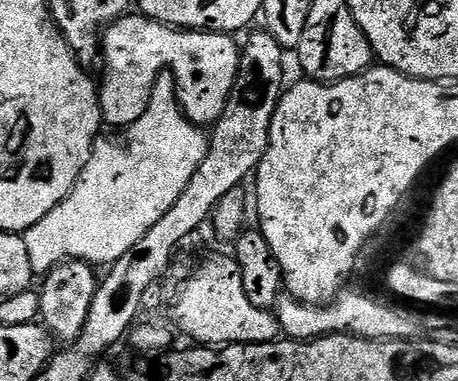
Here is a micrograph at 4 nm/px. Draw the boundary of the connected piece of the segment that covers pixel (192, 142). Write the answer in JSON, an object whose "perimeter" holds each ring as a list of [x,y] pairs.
{"perimeter":[[[168,71],[158,75],[158,79],[154,83],[154,91],[150,95],[150,103],[146,107],[146,115],[142,115],[142,119],[138,119],[131,125],[126,136],[128,136],[128,142],[125,145],[119,145],[116,141],[104,141],[105,139],[97,140],[94,151],[90,155],[90,163],[86,163],[86,167],[82,167],[82,175],[78,175],[78,183],[74,183],[70,195],[66,199],[62,199],[62,203],[58,203],[58,207],[54,207],[54,211],[50,211],[50,215],[46,215],[46,219],[34,223],[34,227],[30,227],[23,233],[26,251],[30,251],[33,274],[47,275],[65,261],[87,261],[96,267],[101,267],[100,265],[111,267],[118,259],[122,259],[122,255],[126,255],[126,251],[130,251],[134,247],[134,243],[138,243],[138,239],[142,239],[142,235],[146,235],[146,231],[150,231],[150,227],[154,227],[154,223],[158,223],[158,219],[162,219],[162,215],[166,215],[166,211],[170,211],[170,207],[174,207],[174,203],[178,203],[178,195],[182,195],[182,191],[186,191],[186,183],[190,183],[190,175],[194,175],[194,171],[198,171],[198,163],[202,163],[202,159],[206,159],[209,134],[197,125],[195,120],[190,119],[189,114],[182,108],[176,92],[176,79]]]}

